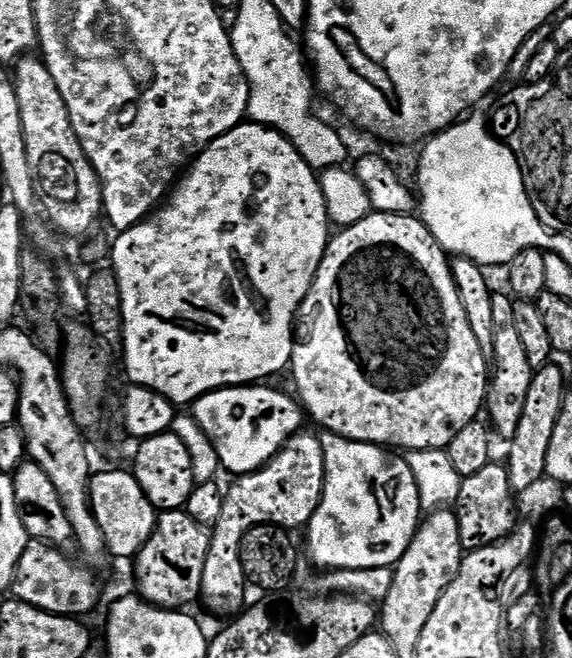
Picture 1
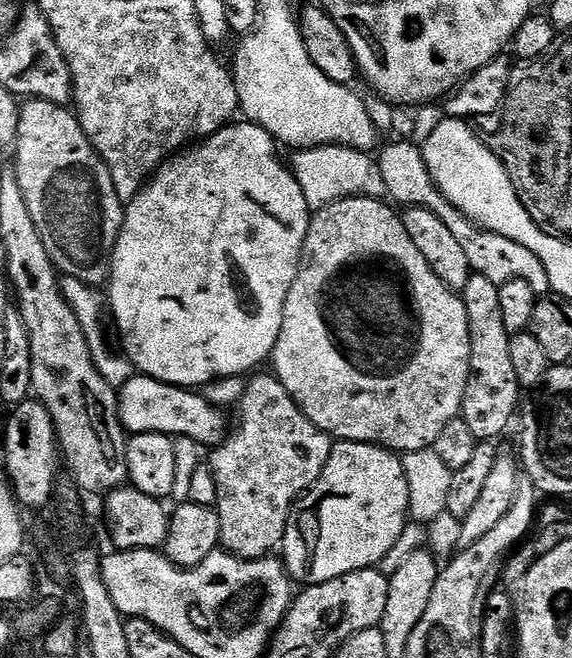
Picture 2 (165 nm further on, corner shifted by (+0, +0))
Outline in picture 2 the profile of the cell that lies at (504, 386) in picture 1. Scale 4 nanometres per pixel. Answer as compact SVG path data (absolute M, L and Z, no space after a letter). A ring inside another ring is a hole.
M475 274L462 293L472 345L468 385L464 391L460 416L470 426L470 432L477 442L499 441L499 436L511 424L513 427L518 409L522 404L522 399L520 400L522 389L518 382L518 373L514 371L514 358L510 358L512 336L506 330L506 322L502 322L502 305L498 303L499 293L499 284L490 282L490 278Z

